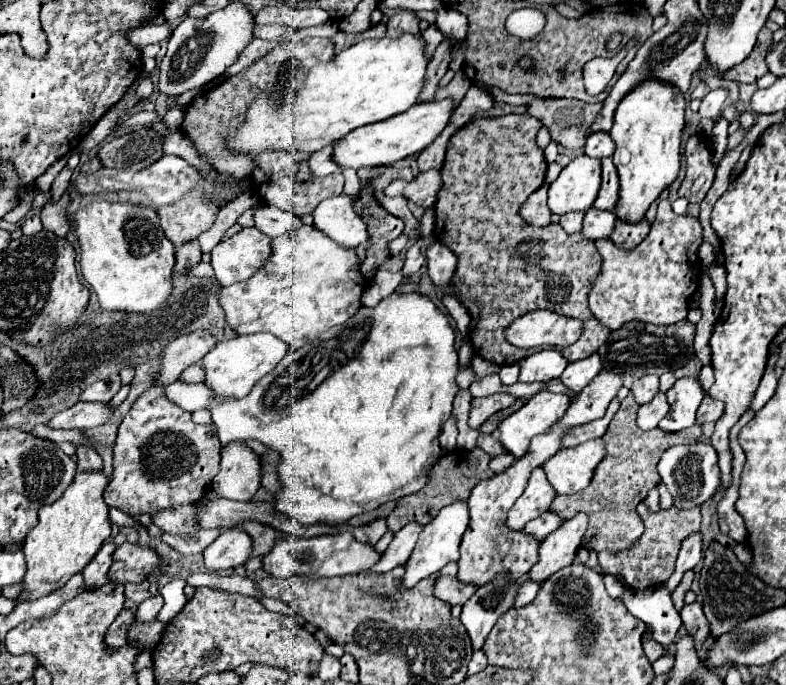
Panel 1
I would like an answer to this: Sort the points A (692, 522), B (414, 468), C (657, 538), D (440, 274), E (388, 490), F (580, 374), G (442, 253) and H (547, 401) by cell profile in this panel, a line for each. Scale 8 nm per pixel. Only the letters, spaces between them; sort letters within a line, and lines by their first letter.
A C
B E
D G
F
H

